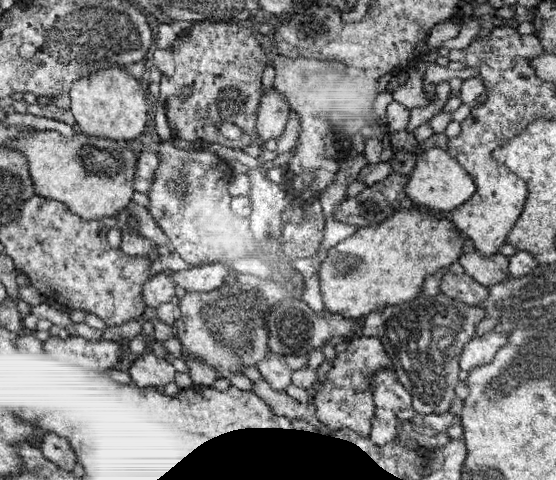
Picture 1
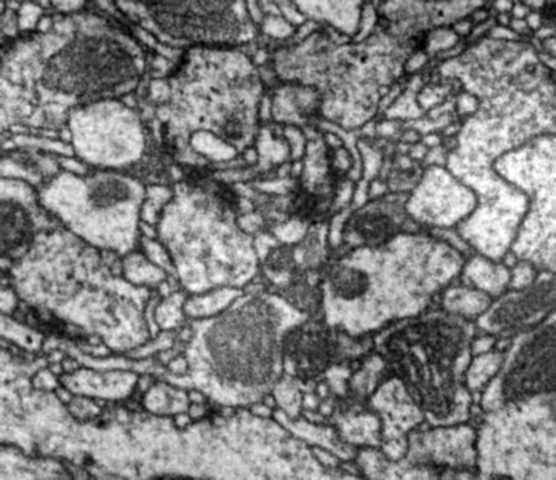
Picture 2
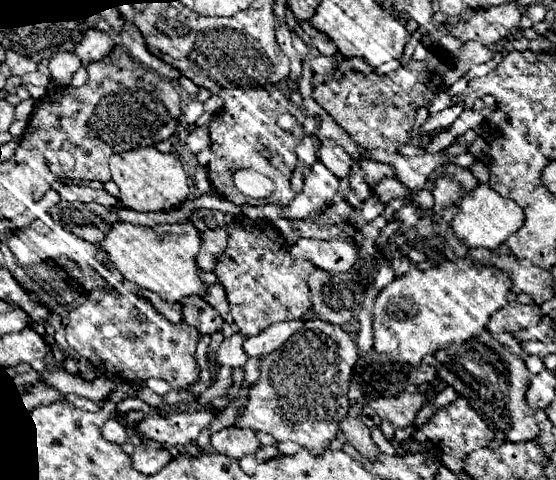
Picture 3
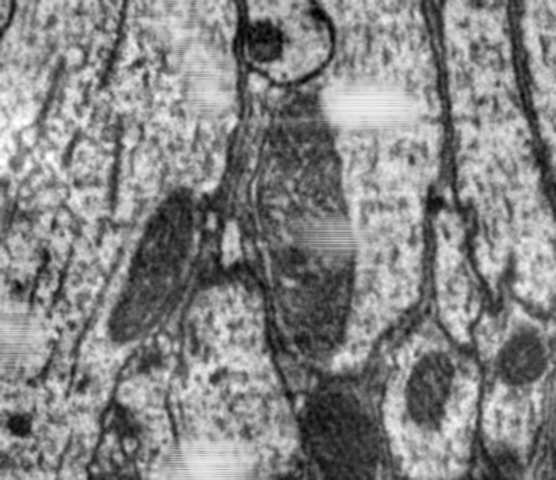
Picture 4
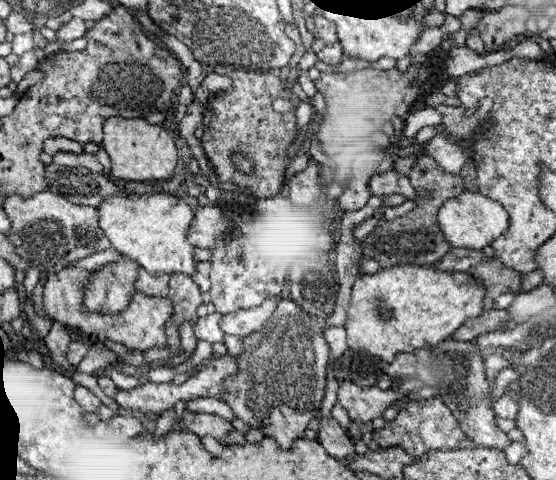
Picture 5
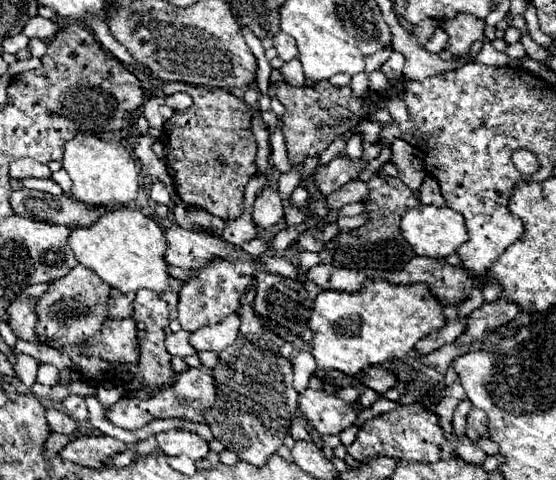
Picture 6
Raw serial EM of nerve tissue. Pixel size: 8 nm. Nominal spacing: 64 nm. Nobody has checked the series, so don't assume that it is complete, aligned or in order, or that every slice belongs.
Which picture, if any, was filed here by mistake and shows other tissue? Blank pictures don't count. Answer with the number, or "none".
4

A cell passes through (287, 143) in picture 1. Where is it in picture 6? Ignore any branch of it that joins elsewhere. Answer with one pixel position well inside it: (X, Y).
(313, 117)

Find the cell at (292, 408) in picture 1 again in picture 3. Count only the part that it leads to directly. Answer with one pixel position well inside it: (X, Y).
(415, 469)

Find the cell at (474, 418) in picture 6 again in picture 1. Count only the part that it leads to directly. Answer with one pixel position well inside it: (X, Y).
(479, 351)

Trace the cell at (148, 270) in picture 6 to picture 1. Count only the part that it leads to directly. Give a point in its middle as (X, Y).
(97, 178)

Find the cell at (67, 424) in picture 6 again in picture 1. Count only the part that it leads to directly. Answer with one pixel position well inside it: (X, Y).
(28, 346)

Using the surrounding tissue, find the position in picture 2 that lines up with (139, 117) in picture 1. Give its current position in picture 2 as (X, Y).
(138, 145)

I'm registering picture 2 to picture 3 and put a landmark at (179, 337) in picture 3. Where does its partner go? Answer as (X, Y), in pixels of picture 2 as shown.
(123, 293)

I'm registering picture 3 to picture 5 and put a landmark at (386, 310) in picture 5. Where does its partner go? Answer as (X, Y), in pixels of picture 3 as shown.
(409, 316)

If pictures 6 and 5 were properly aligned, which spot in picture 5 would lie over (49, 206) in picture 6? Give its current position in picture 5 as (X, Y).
(87, 185)

